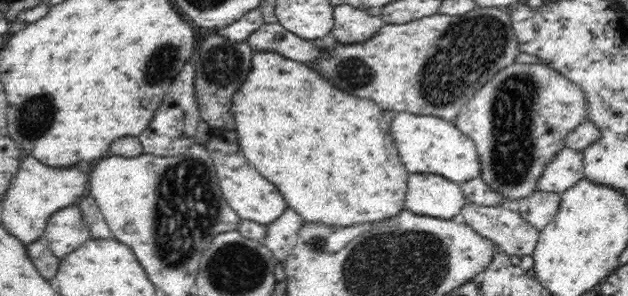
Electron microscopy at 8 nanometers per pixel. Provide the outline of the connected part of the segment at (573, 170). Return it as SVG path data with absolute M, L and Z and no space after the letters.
M564 147L554 154L538 176L537 190L558 193L568 190L585 176L582 153Z

